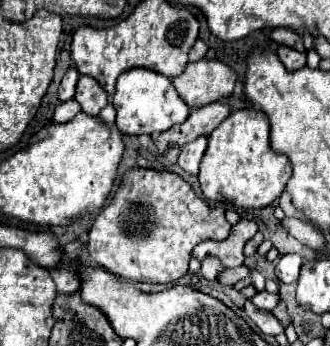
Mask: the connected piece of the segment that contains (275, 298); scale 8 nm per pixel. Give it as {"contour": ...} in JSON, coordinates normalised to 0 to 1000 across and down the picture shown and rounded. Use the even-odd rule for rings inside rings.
{"contour":[[[779,841],[767,858],[761,858],[761,876],[785,893],[803,893],[803,899],[827,899],[845,876],[845,853],[827,853],[827,847],[809,847],[809,841]]]}

